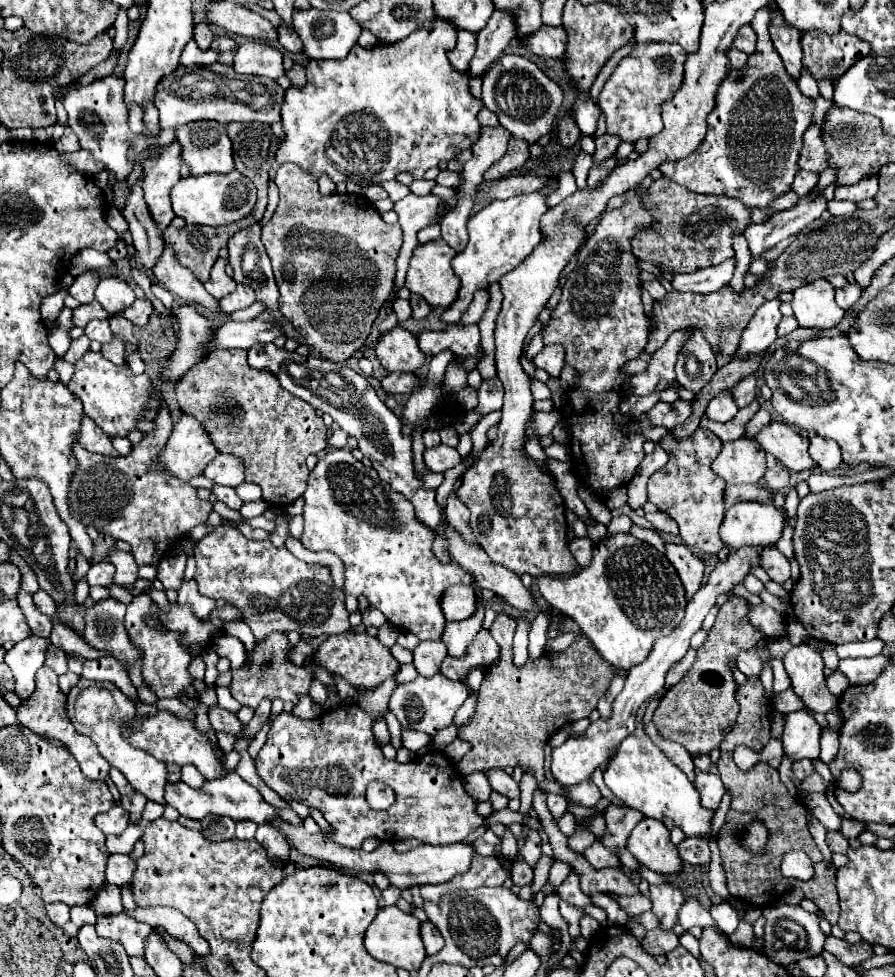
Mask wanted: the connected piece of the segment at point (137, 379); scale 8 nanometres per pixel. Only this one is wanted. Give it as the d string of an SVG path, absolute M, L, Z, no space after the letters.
M86 351L82 359L74 363L74 375L68 381L68 389L74 397L84 403L84 413L112 439L112 437L128 437L130 431L136 429L138 421L152 421L158 413L156 401L152 397L154 383L148 373L134 375L128 365L114 365L98 351Z

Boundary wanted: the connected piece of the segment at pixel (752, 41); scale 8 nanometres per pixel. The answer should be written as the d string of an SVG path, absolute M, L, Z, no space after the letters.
M746 25L746 27L740 29L734 47L740 49L740 51L744 51L744 53L748 53L748 55L754 53L754 49L756 49L756 33L750 29L750 25Z

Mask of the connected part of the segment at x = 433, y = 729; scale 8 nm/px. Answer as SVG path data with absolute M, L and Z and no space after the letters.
M442 673L434 677L416 677L414 681L402 683L392 691L390 711L398 717L404 729L416 729L428 735L436 735L440 729L452 723L454 713L466 701L466 697L468 697L468 689L462 681L450 681Z

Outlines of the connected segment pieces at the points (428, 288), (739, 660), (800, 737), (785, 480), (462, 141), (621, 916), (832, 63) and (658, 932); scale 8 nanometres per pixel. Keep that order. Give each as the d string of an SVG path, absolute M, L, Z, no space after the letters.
M442 239L418 245L414 249L412 259L410 259L410 267L408 267L408 275L406 275L406 287L412 293L422 295L432 307L452 305L456 301L456 293L460 289L460 279L456 277L456 273L452 273L452 267L450 267L450 261L454 255L456 255L456 251L450 249Z
M766 647L744 651L744 653L738 653L736 657L736 665L746 677L760 677L762 665L768 665L768 663L770 663L770 653Z
M806 709L792 711L786 715L784 725L784 753L792 759L816 759L820 755L822 729Z
M766 455L766 461L768 461L768 471L764 475L764 481L766 485L772 489L772 491L782 491L790 485L790 473L788 469L784 469L778 461L772 459L772 455Z
M438 19L432 29L420 29L420 33L412 33L412 37L406 37L400 45L378 45L374 49L354 45L344 59L344 71L338 61L310 61L306 65L308 83L302 89L290 87L286 91L282 103L284 137L278 145L276 161L280 165L298 165L302 171L310 173L314 181L328 175L334 183L354 181L360 187L368 187L390 181L402 171L414 175L414 179L422 179L422 175L430 167L436 167L438 161L448 161L464 149L472 149L480 137L476 115L484 107L484 101L472 95L466 75L448 61L446 51L454 45L454 25Z
M597 893L590 897L590 899L592 899L592 905L597 905L607 913L610 925L623 926L627 922L627 913L618 905L615 900L611 899L607 895Z
M812 31L802 35L802 63L814 79L836 83L860 57L868 55L868 41L838 31L834 35Z
M652 929L648 931L642 947L644 951L648 951L650 955L666 955L668 951L676 949L680 943L678 943L678 935L672 933L672 931L666 931L666 929Z

